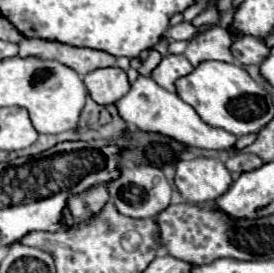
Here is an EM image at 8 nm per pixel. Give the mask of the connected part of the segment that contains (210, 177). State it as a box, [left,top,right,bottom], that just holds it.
[176,158,232,202]

